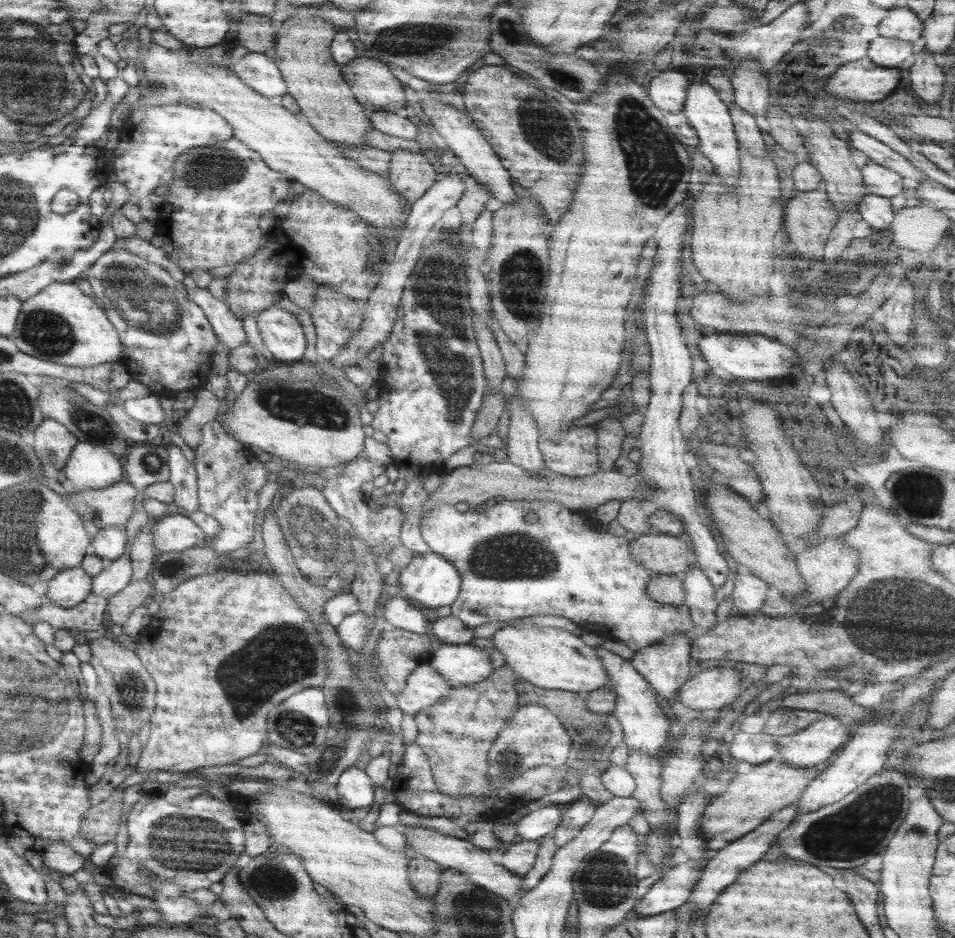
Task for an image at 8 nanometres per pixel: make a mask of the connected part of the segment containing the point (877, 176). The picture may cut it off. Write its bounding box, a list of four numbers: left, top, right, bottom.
[861,161,904,199]

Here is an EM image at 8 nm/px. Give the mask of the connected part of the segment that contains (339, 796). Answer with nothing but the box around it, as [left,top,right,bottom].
[332,766,375,810]

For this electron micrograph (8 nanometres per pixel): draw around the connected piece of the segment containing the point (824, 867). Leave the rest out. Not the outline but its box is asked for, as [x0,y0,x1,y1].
[774,766,910,876]

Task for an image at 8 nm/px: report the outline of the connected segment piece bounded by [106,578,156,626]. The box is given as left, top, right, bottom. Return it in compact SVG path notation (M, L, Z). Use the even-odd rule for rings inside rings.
M150 578L130 581L120 592L107 599L107 619L122 626L130 613L138 606L146 605L155 593Z

